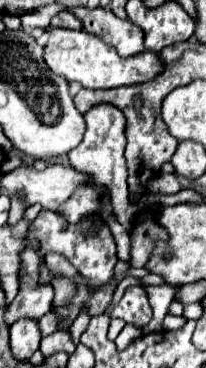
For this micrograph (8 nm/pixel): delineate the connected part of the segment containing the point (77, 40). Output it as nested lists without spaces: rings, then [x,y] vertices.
[[[55,29],[45,45],[45,61],[53,69],[53,73],[67,77],[67,81],[77,81],[87,89],[111,89],[123,85],[137,85],[151,81],[163,71],[163,61],[157,53],[137,53],[131,57],[121,57],[111,45],[93,37],[87,31],[69,31]]]

